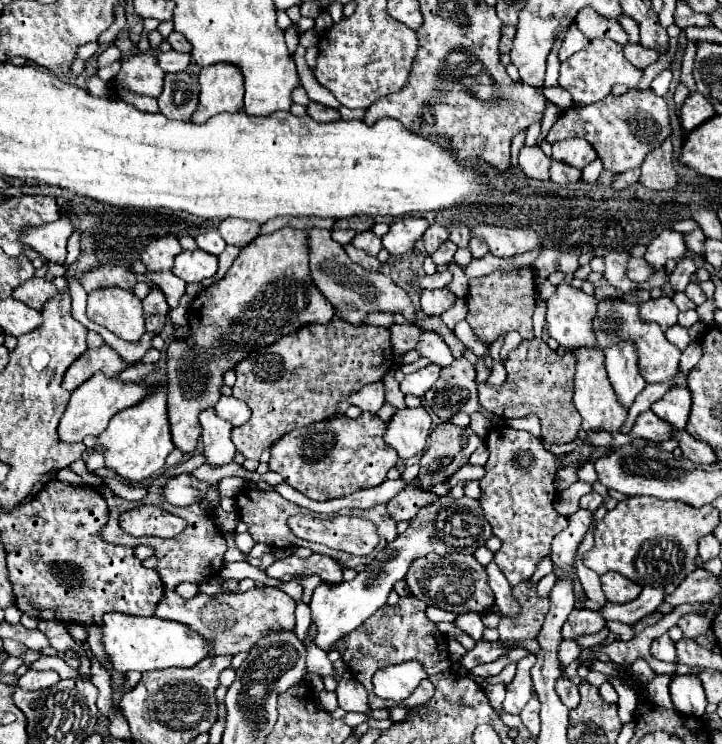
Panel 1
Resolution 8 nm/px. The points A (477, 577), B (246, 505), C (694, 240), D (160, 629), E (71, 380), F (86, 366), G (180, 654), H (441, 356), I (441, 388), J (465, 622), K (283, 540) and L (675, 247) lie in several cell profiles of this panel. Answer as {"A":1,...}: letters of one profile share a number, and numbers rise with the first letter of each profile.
{"A":1,"B":2,"C":3,"D":4,"E":5,"F":5,"G":4,"H":6,"I":7,"J":8,"K":2,"L":9}

